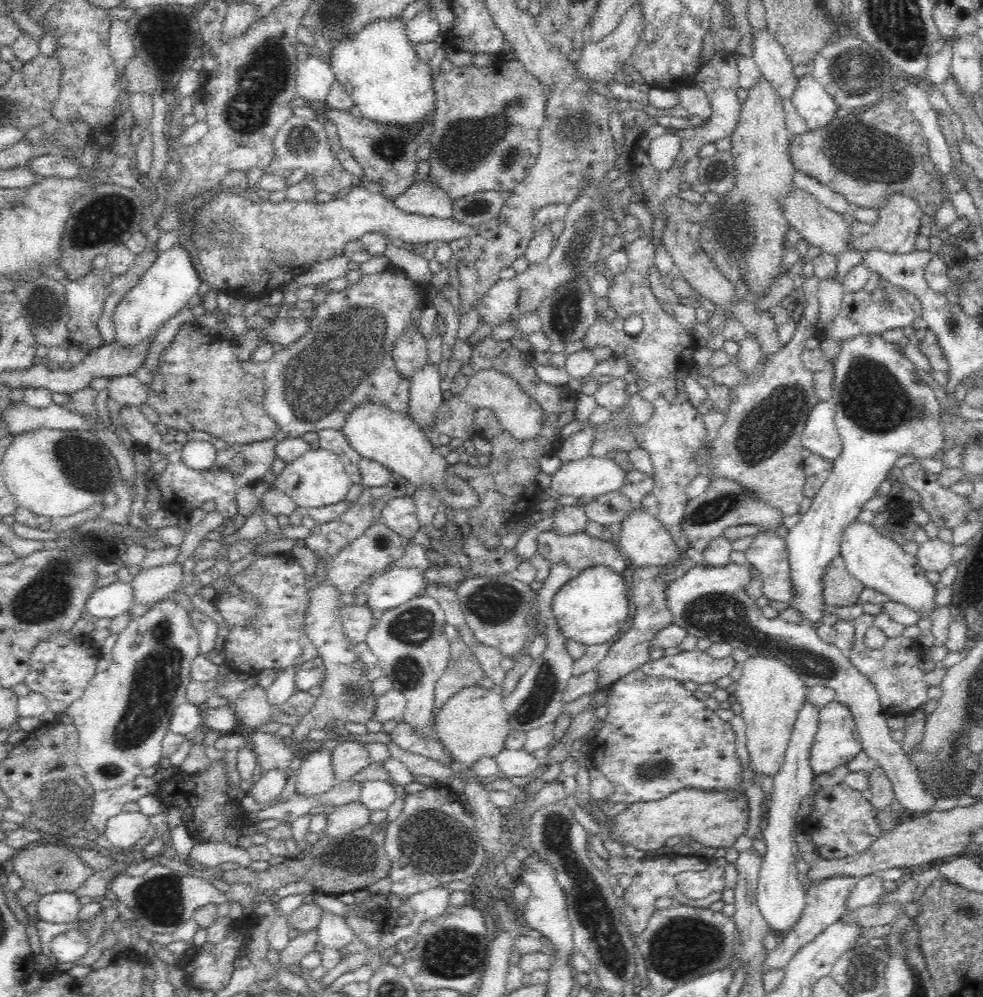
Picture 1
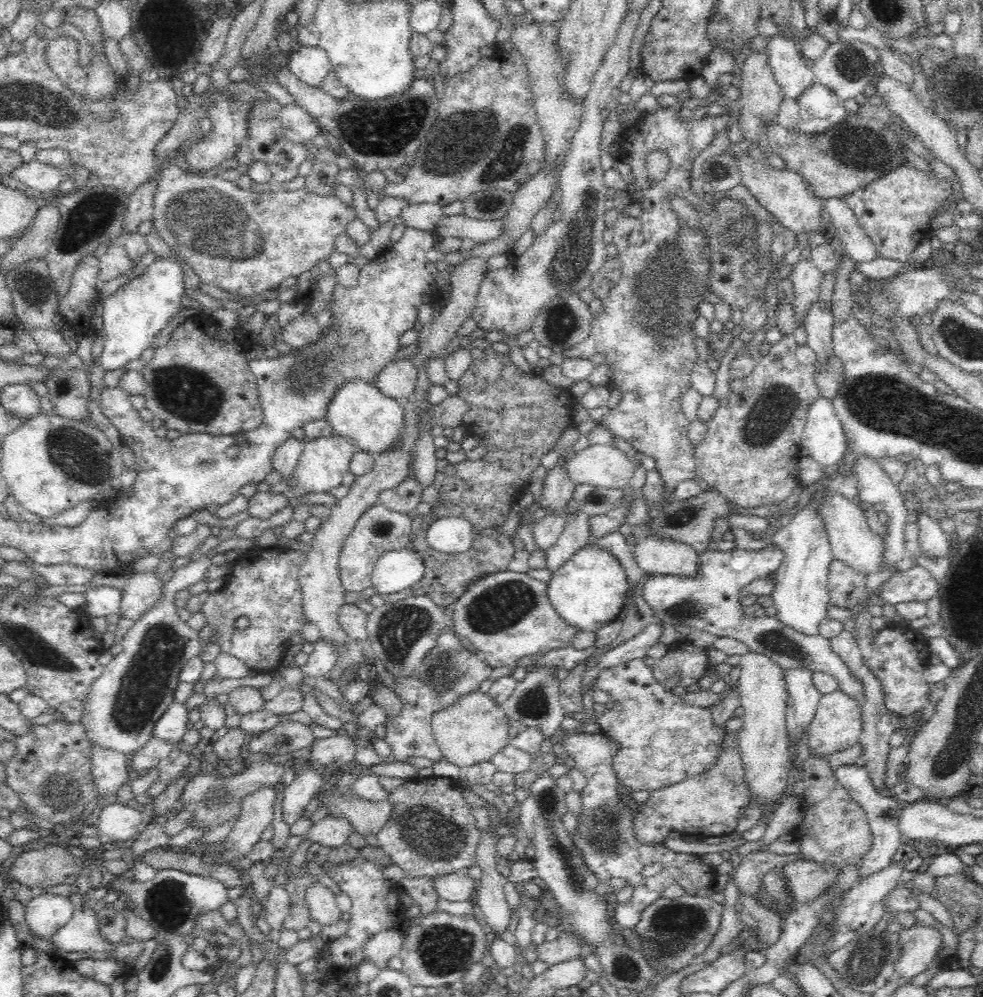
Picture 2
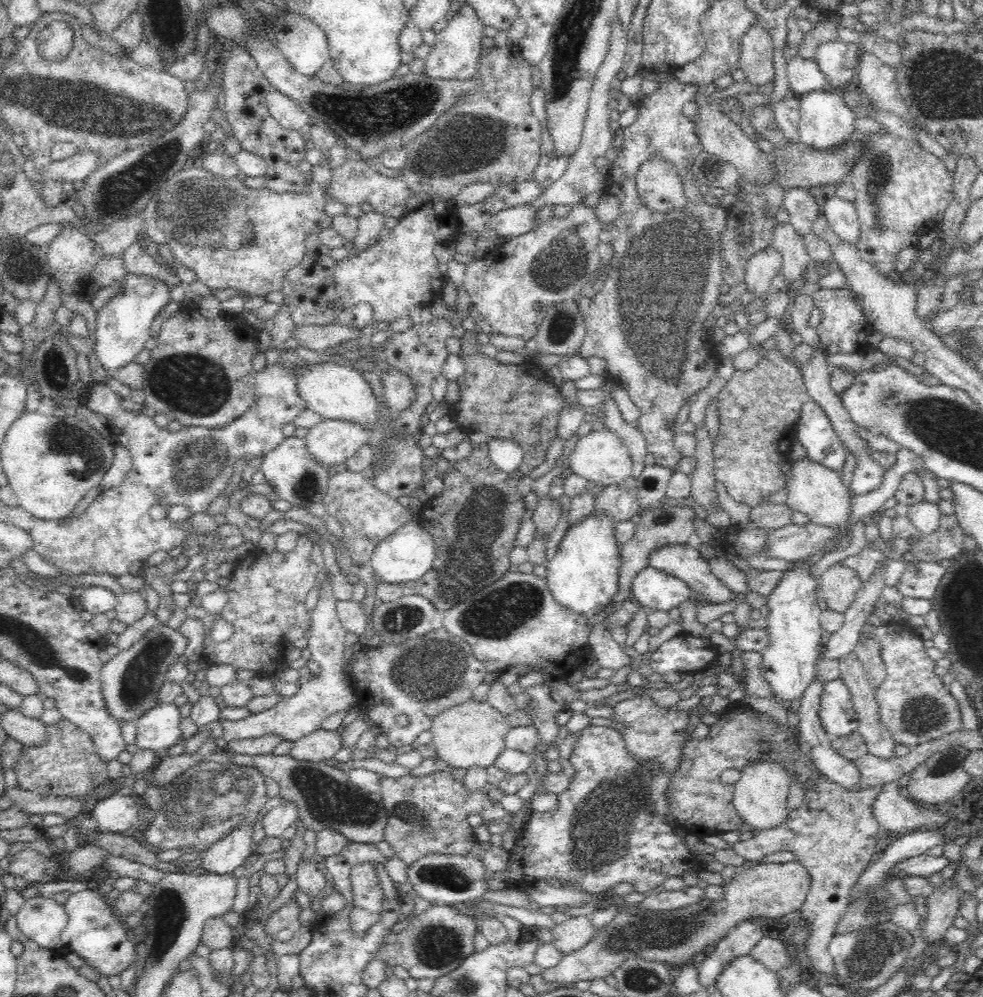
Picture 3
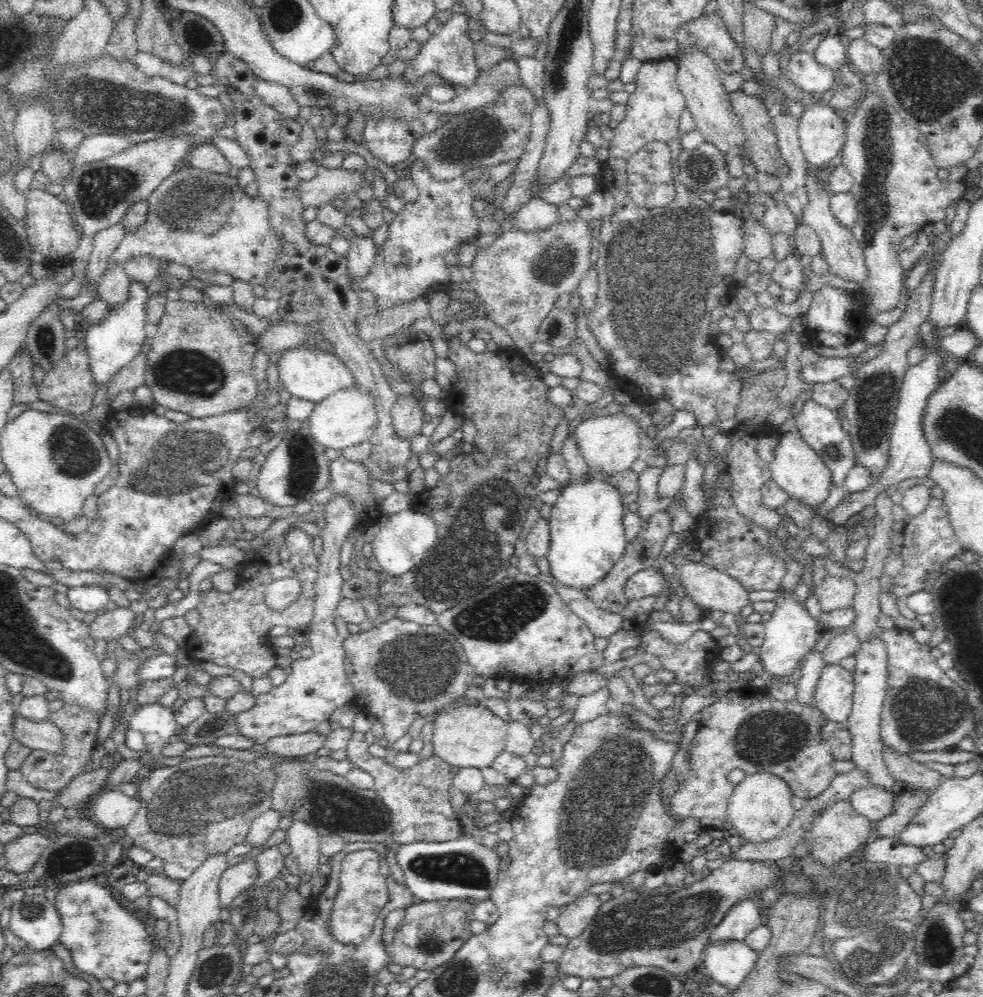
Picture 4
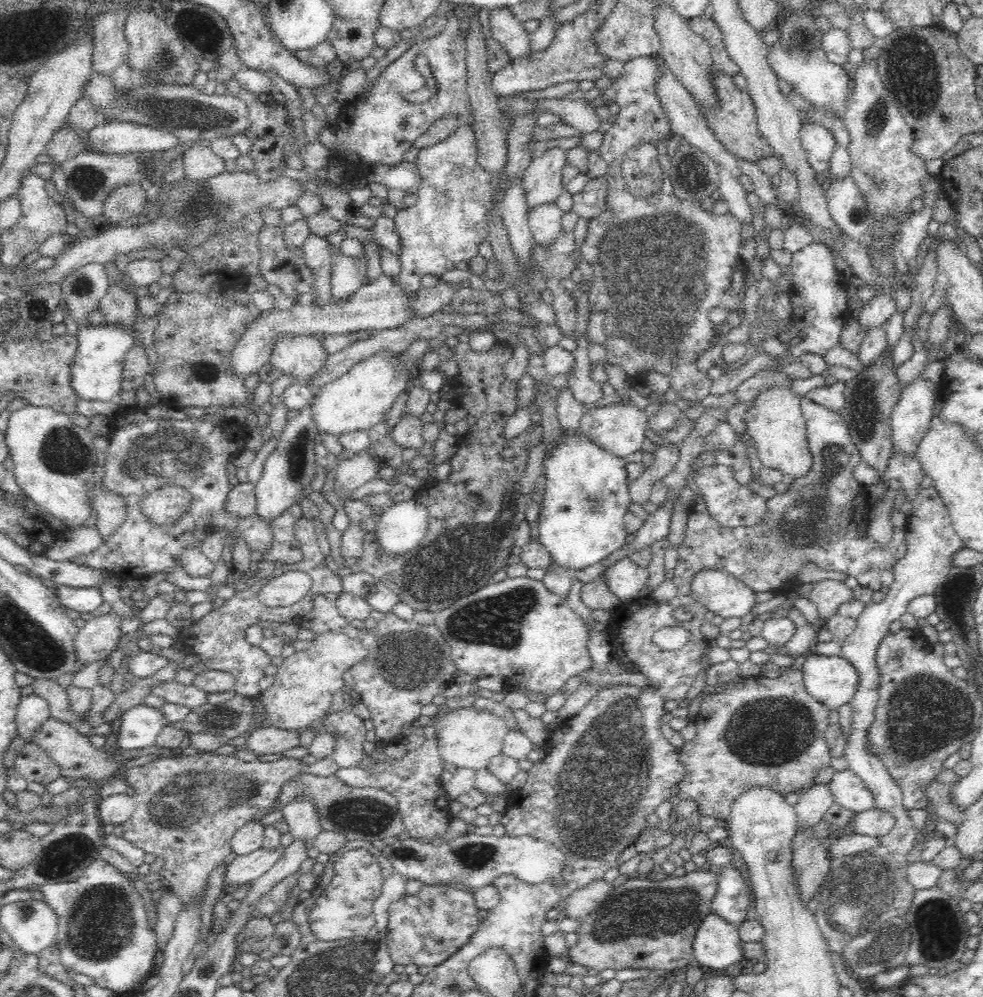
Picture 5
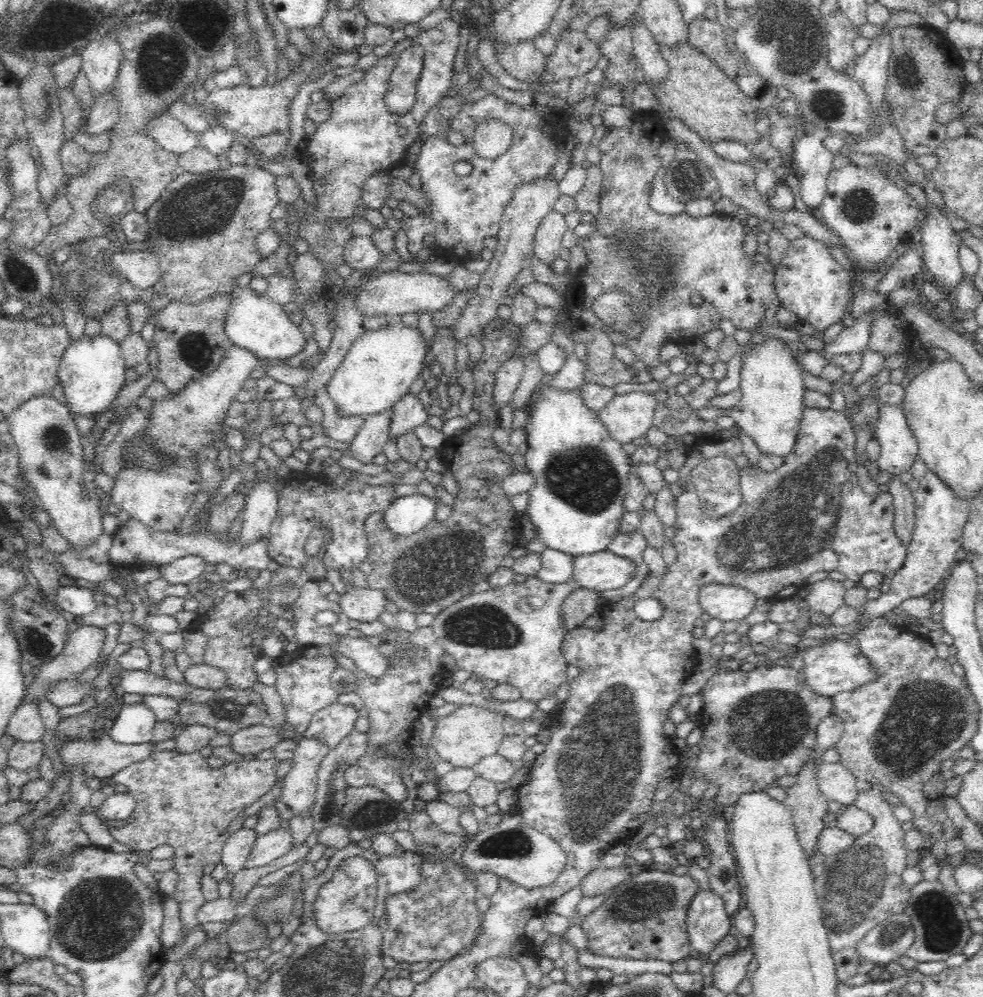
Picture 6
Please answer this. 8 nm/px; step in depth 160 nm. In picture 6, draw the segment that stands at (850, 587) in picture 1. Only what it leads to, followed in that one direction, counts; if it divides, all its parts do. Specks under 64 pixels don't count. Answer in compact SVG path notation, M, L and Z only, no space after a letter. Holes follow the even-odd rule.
M827 577L821 582L807 586L806 602L814 613L829 618L833 616L840 606L844 605L845 592L843 584Z

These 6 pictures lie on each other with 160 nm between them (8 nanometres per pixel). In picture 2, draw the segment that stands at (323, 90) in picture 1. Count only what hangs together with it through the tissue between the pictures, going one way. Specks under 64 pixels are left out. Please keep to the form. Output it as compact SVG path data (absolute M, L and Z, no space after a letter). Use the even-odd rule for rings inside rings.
M298 45L290 53L288 63L288 68L296 79L313 90L320 90L331 72L328 56L320 48Z

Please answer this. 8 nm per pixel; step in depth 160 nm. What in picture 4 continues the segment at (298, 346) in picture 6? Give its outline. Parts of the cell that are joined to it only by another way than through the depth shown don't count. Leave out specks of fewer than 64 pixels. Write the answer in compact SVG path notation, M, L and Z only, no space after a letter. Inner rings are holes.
M310 348L288 349L277 364L279 380L291 396L315 405L342 389L357 387L352 371L333 352L322 353Z

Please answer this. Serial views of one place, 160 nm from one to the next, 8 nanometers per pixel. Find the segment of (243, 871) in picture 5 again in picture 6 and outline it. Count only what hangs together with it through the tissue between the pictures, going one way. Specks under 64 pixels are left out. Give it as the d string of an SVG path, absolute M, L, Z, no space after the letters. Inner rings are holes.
M282 828L265 835L258 835L256 842L242 869L266 866L273 860L278 860L281 856L288 854L293 849L291 832L286 832Z

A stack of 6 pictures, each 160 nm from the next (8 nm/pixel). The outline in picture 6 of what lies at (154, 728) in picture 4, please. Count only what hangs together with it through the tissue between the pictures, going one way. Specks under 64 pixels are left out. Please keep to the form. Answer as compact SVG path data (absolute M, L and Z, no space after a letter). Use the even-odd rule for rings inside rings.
M125 703L109 735L120 744L152 743L156 715L144 703Z

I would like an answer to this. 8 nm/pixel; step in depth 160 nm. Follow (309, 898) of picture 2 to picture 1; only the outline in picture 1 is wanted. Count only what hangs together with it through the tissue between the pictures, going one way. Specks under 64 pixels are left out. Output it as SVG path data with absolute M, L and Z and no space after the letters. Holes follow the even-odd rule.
M323 911L322 918L317 926L321 948L332 948L340 952L346 952L348 946L356 940L355 934L350 930L343 917Z

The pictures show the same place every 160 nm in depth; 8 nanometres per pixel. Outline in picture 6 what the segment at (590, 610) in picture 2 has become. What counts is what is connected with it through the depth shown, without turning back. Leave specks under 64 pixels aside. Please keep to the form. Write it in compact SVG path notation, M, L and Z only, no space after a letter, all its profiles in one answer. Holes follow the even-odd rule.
M550 383L541 395L532 395L529 405L524 407L529 409L525 425L524 468L535 480L529 490L529 505L525 512L536 529L536 540L543 542L546 548L573 558L606 552L614 538L622 534L620 524L626 512L624 497L631 473L630 459L622 445L610 437L610 433L596 419L594 411L586 408L578 396L578 390L564 393L552 389Z

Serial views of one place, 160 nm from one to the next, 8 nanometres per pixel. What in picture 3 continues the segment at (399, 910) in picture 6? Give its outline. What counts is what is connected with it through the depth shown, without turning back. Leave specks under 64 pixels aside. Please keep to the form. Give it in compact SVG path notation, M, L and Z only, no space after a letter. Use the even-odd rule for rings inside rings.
M431 904L426 911L409 917L410 924L397 938L393 963L403 966L408 976L416 980L436 980L454 972L475 951L474 936L478 932L476 919L458 914L449 905Z

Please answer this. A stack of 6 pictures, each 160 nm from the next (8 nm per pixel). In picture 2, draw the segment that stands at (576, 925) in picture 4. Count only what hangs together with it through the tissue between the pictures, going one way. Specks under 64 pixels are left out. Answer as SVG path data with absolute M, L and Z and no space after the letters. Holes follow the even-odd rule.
M564 928L561 929L556 940L552 942L544 941L542 944L536 945L535 950L535 961L542 961L551 967L578 959L582 945L580 945L580 941L576 939L576 935L572 931Z

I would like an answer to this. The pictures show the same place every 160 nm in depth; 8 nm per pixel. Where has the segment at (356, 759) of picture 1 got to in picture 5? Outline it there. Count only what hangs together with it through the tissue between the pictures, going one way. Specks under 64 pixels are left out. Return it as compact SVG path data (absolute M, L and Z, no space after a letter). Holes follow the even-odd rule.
M277 728L256 729L248 738L246 748L256 754L280 754L301 745L298 731Z

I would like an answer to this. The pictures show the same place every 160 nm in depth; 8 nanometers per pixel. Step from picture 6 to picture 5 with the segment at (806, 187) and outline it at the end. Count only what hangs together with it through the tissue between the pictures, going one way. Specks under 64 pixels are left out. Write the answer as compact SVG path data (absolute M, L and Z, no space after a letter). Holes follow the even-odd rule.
M821 120L819 124L804 122L799 135L808 162L816 173L828 171L832 155L838 146L836 136L823 123Z

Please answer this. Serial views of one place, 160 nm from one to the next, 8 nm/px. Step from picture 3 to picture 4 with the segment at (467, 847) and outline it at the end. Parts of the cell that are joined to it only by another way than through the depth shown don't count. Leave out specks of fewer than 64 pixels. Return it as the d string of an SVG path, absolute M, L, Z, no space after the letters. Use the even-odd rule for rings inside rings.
M353 732L345 748L347 759L372 776L375 780L375 791L388 807L391 815L390 836L393 842L402 845L426 841L438 843L442 841L458 840L463 835L462 825L455 811L452 809L450 787L453 785L455 774L450 766L436 755L416 763L411 769L396 771L392 765L384 763L383 758L370 755L368 745L362 733Z

